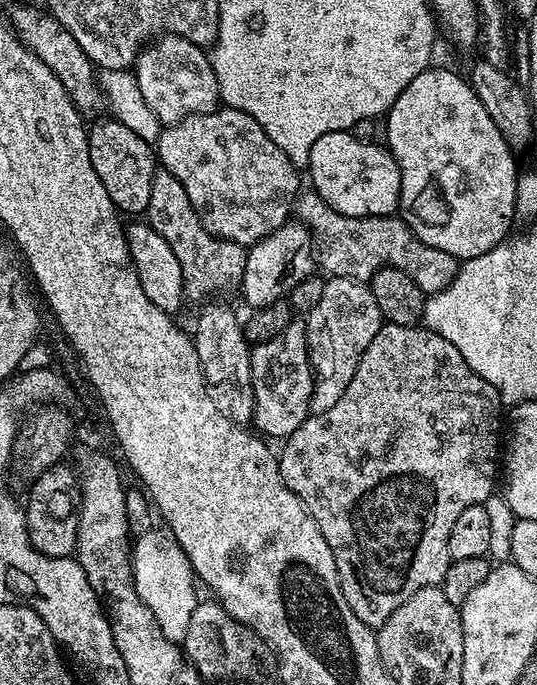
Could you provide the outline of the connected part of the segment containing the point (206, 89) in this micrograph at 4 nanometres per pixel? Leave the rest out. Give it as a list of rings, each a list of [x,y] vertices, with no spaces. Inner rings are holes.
[[[165,34],[149,43],[137,56],[134,73],[147,105],[160,119],[161,125],[177,124],[188,116],[213,112],[221,103],[218,78],[214,78],[205,49],[181,36]]]

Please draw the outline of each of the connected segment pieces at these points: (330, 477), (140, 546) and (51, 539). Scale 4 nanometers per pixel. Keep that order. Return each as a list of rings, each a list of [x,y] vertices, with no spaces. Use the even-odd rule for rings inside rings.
[[[384,322],[381,323],[374,342],[366,346],[366,354],[362,354],[362,362],[358,362],[358,370],[354,370],[354,378],[350,378],[346,394],[342,394],[342,398],[338,398],[338,402],[334,402],[330,410],[309,414],[302,422],[302,426],[298,426],[298,430],[294,430],[294,434],[290,434],[283,441],[284,449],[279,449],[278,452],[282,478],[322,530],[322,538],[326,538],[326,546],[330,546],[334,554],[342,594],[350,610],[354,610],[354,614],[358,614],[358,618],[366,622],[368,628],[379,630],[386,622],[386,618],[390,618],[390,614],[394,614],[394,610],[398,610],[398,606],[406,602],[406,598],[418,594],[418,590],[423,588],[437,587],[446,578],[446,570],[450,563],[450,529],[454,527],[455,520],[462,515],[462,510],[466,510],[466,506],[485,504],[488,497],[493,495],[495,488],[492,487],[495,484],[497,487],[498,484],[498,461],[502,456],[500,408],[502,409],[502,401],[498,390],[494,390],[494,386],[486,382],[486,378],[470,370],[466,358],[458,354],[458,346],[450,346],[446,338],[423,326]]]
[[[163,527],[155,528],[141,531],[137,535],[140,537],[137,540],[135,537],[131,545],[132,581],[138,598],[148,607],[150,614],[154,614],[164,637],[182,642],[190,626],[190,614],[194,614],[198,603],[198,597],[196,597],[198,581],[182,546],[178,546],[172,533]]]
[[[68,462],[50,466],[31,484],[27,492],[28,504],[26,500],[24,522],[28,525],[28,537],[33,550],[41,552],[43,556],[71,557],[76,551],[76,517],[80,510],[80,478],[77,469],[73,465],[71,468]]]

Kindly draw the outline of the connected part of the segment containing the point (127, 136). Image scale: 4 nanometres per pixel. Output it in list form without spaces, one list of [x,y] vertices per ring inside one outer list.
[[[106,118],[101,124],[91,125],[88,133],[90,146],[90,166],[94,166],[94,174],[102,178],[102,186],[106,186],[106,194],[110,194],[110,202],[121,213],[147,213],[150,202],[152,180],[158,171],[158,161],[153,145],[134,134],[133,130],[122,122]]]

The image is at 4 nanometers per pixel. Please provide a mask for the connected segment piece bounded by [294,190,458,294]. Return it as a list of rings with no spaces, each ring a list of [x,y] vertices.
[[[304,190],[297,195],[294,205],[294,216],[312,232],[314,251],[322,269],[328,271],[329,277],[355,277],[356,256],[385,256],[387,263],[404,271],[425,294],[440,292],[456,276],[458,261],[456,257],[426,246],[412,231],[407,222],[399,215],[391,216],[347,216],[338,214],[314,190]]]

